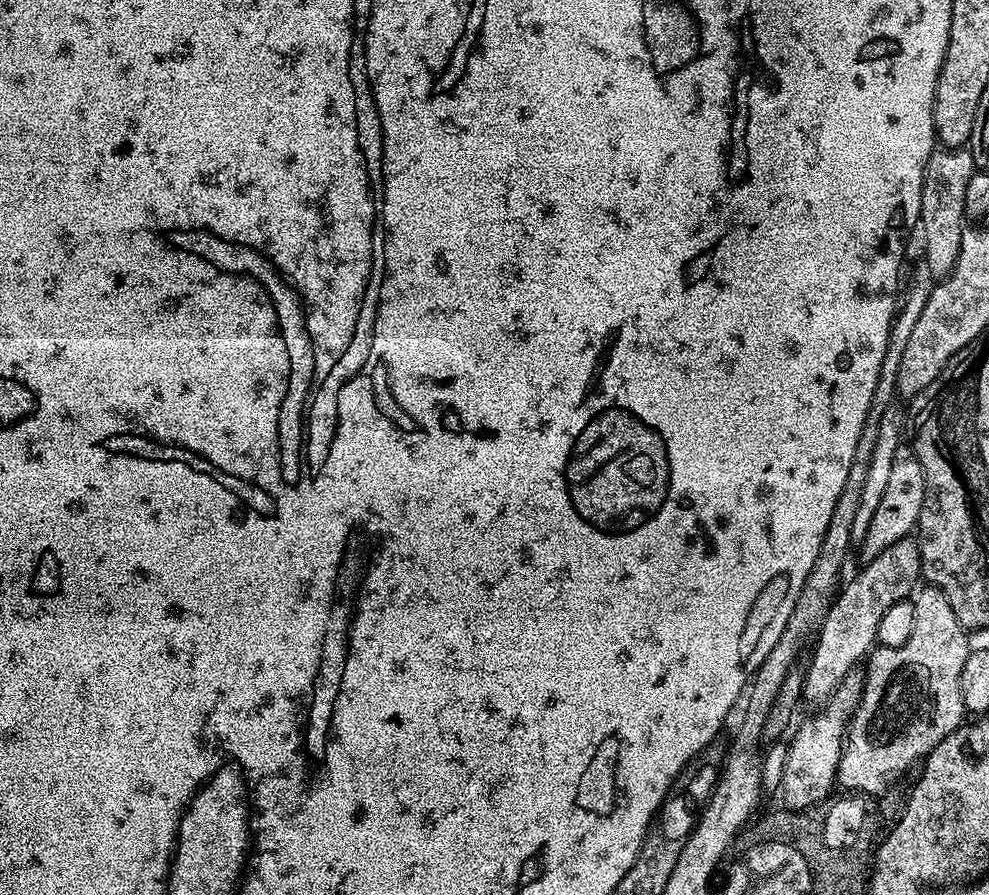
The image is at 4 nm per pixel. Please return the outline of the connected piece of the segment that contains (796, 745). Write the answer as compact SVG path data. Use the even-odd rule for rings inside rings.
M853 670L834 690L834 694L800 729L791 733L788 757L784 763L784 773L779 791L784 792L783 807L788 810L803 810L823 804L833 795L832 787L837 787L836 771L844 753L844 737L848 731L848 721L858 706L864 689L864 672Z

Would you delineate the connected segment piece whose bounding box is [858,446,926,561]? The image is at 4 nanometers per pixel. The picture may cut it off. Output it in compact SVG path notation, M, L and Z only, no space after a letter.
M901 446L894 454L890 479L887 481L886 490L883 491L882 502L879 503L863 543L858 548L865 561L873 560L899 540L909 539L917 531L925 494L926 478L922 474L922 462L918 462L911 447Z

